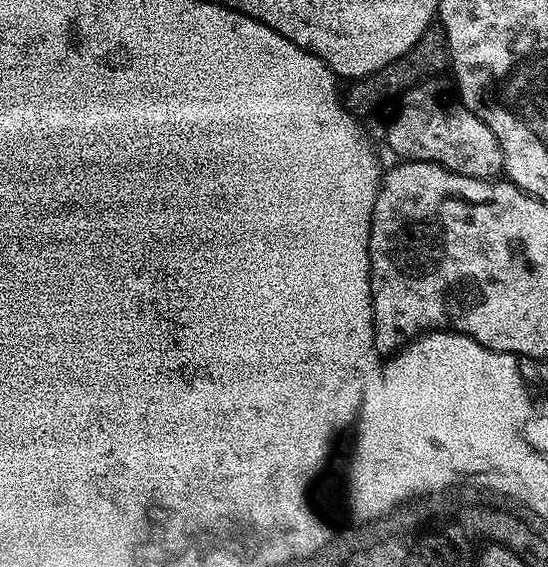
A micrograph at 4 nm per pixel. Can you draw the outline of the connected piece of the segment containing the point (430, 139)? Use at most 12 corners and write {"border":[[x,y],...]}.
{"border":[[443,79],[402,94],[387,145],[404,161],[503,173],[497,135]]}

